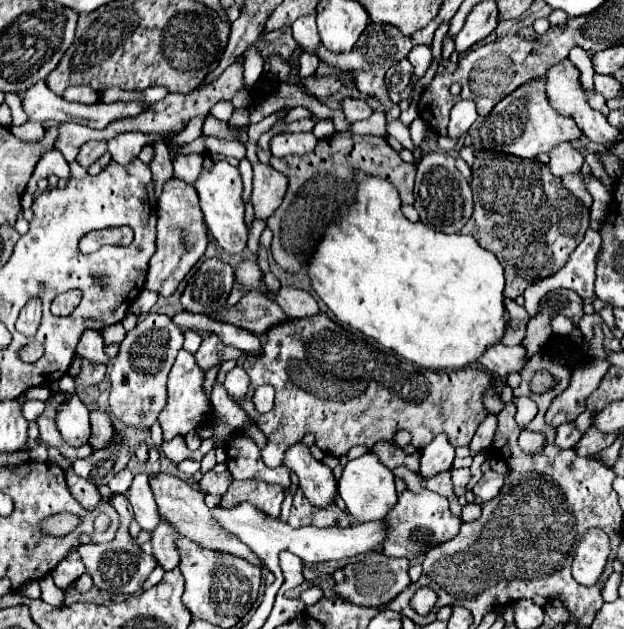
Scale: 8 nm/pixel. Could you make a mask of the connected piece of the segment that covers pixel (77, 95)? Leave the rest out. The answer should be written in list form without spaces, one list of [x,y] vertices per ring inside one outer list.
[[[81,85],[81,87],[67,87],[63,91],[63,99],[65,101],[75,101],[75,103],[87,103],[87,105],[99,101],[97,99],[97,91],[93,91],[91,87],[85,87],[85,85]]]

